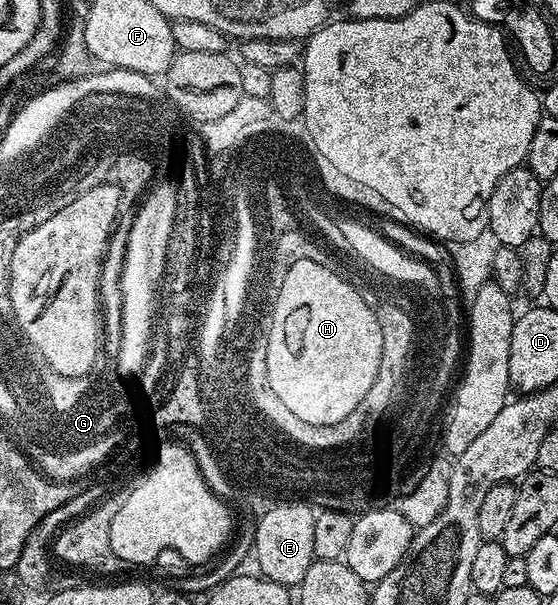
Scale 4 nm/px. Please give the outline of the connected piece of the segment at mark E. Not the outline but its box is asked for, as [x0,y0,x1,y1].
[252,507,316,587]

